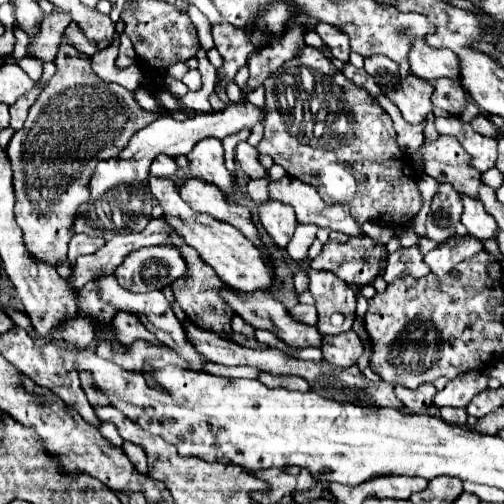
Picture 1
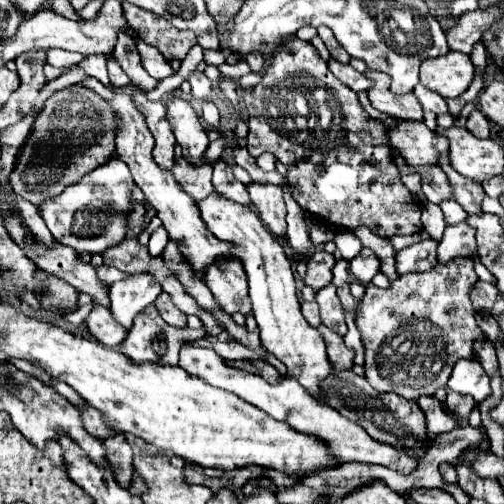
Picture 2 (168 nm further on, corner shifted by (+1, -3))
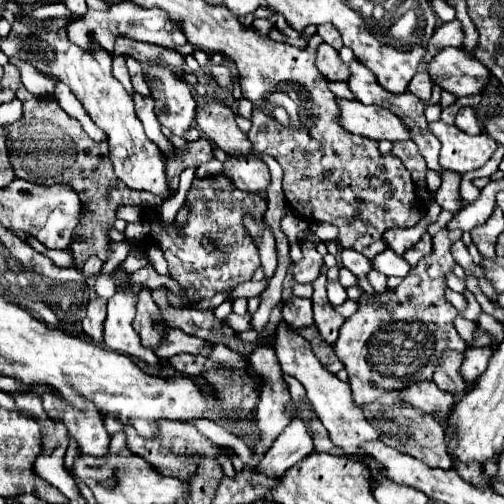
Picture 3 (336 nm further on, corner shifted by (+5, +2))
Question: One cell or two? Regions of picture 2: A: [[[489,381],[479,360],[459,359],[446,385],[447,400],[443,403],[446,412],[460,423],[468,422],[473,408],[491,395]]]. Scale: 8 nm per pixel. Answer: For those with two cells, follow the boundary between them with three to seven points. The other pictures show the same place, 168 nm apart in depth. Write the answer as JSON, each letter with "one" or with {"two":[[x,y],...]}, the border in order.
{"A":{"two":[[448,390],[469,395],[476,404]]}}

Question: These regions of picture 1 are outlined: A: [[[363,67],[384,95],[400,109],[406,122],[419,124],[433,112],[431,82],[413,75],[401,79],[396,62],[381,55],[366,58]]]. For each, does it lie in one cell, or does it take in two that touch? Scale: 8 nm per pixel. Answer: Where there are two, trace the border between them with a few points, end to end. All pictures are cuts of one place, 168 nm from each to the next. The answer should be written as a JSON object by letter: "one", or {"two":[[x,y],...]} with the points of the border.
{"A":"one"}

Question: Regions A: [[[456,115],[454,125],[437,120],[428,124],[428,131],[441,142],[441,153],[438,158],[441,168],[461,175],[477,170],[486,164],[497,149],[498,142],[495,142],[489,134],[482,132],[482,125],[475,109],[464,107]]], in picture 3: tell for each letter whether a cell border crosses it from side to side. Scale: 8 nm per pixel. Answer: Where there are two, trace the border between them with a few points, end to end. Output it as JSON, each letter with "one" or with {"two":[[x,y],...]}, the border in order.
{"A":{"two":[[453,125],[469,134],[482,132]]}}

